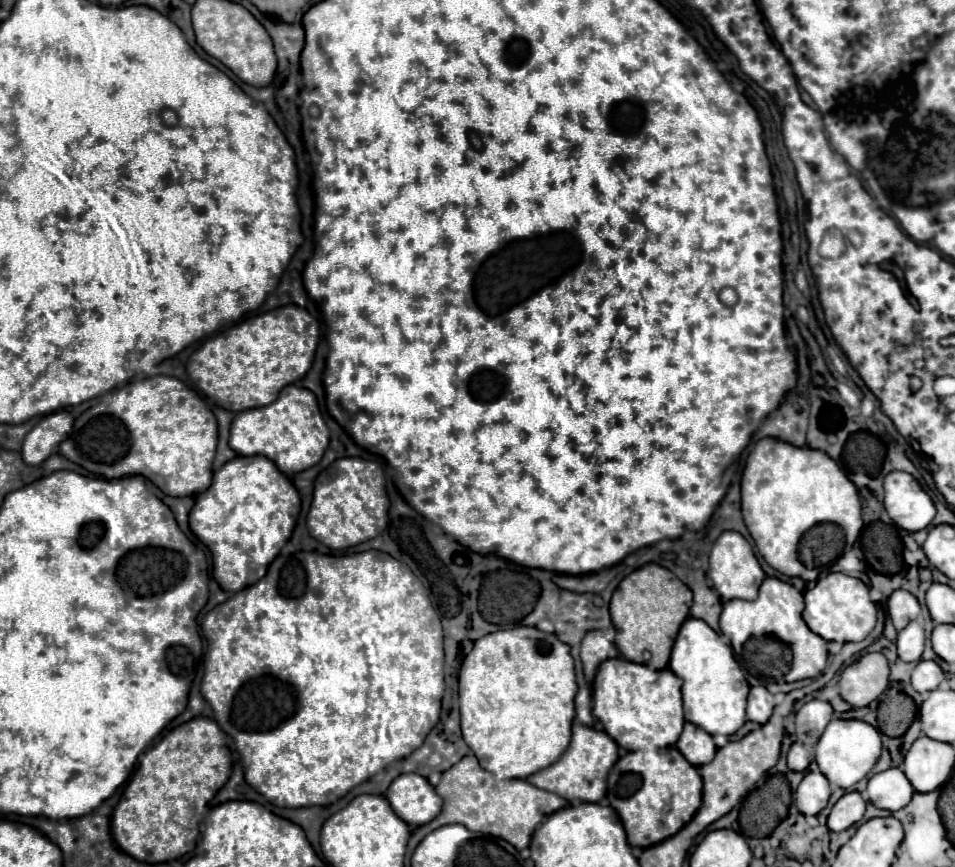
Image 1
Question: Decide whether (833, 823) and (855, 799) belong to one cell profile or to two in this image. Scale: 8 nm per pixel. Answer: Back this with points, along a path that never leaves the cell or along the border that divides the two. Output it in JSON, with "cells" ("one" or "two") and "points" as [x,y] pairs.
{"cells":"one","points":[[845,812]]}

